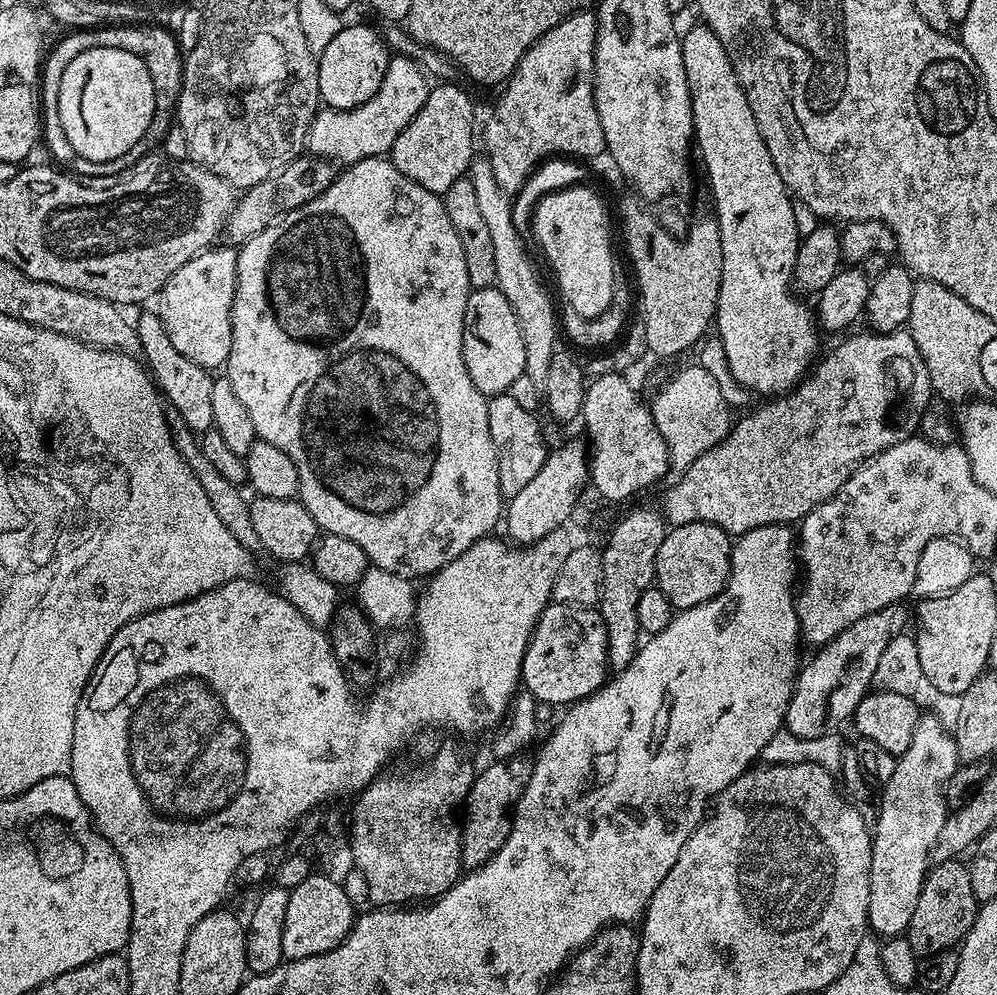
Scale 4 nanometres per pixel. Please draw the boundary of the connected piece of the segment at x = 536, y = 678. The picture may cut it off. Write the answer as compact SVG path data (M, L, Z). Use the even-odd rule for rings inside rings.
M549 603L532 631L520 675L523 687L541 704L571 706L594 695L610 676L606 622L599 611L592 606Z

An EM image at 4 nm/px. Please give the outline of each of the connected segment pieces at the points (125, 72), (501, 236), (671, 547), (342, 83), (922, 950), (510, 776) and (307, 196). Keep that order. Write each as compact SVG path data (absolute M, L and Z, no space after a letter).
M91 48L78 54L78 58L74 58L74 62L70 62L70 66L66 66L66 74L62 74L62 86L58 90L58 114L62 122L62 130L66 130L66 138L70 142L70 146L74 146L77 156L90 162L116 160L122 154L133 151L138 138L142 138L142 134L146 134L146 130L150 126L150 118L154 118L155 105L154 82L150 78L150 70L146 70L146 62L142 62L142 58L138 58L126 50L118 50L117 48Z
M476 158L472 161L470 179L474 182L474 195L478 197L478 207L486 227L490 229L490 239L494 245L494 263L498 270L495 287L506 294L506 302L514 306L514 314L518 322L550 322L548 318L558 318L558 312L552 307L552 300L528 257L528 248L516 229L516 220L512 217L512 204L509 193L504 192L494 178L494 170L486 158Z
M690 522L669 527L658 549L655 587L666 594L673 609L693 608L722 591L732 573L733 537L718 526L706 522Z
M368 24L344 26L331 39L330 44L318 54L318 90L320 99L329 108L345 112L370 102L382 86L386 66L390 59L390 49L381 33L375 32Z
M963 859L932 864L924 878L924 885L918 894L918 902L914 906L914 914L910 917L906 933L906 939L917 957L923 958L938 954L939 951L955 949L963 941L970 926L974 926L977 907L974 886L970 886L968 865Z
M497 759L475 773L472 790L462 809L460 826L460 863L465 869L481 868L506 842L512 829L512 817L524 788L530 782L532 760Z
M308 154L303 158L291 160L275 176L258 182L237 199L234 210L228 216L228 221L224 223L223 239L228 239L225 241L232 246L244 244L250 238L254 238L254 234L266 230L266 226L280 219L283 213L294 210L298 206L306 206L306 202L318 198L322 190L326 190L335 182L337 175L337 165L319 156Z

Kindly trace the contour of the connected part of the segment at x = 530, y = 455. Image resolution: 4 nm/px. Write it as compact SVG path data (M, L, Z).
M501 394L488 400L490 438L498 458L498 486L500 495L505 498L519 494L537 476L538 470L542 470L542 462L548 457L550 448L544 445L544 432L536 418L536 412L518 406L510 395Z

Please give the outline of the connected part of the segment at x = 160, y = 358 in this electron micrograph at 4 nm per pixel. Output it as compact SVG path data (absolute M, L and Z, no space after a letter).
M155 311L144 312L140 317L135 317L134 327L140 339L139 355L155 387L159 389L163 399L170 405L171 411L182 414L182 422L186 422L186 426L190 426L192 432L203 434L209 431L214 422L210 393L210 386L214 379L213 373L207 368L190 362L190 358L185 358L183 354L178 354L178 350L174 350L170 338L166 338L166 330Z

